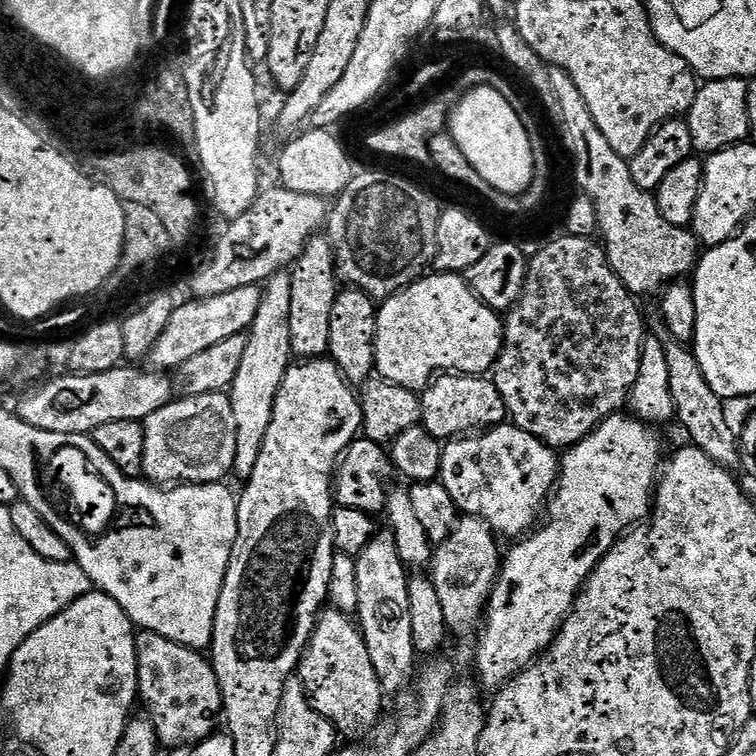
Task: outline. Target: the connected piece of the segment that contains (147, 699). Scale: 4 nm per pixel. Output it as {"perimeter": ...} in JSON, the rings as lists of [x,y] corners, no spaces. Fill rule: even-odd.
{"perimeter":[[[141,631],[136,638],[136,657],[138,658],[139,703],[144,704],[146,719],[156,731],[156,739],[168,748],[180,748],[183,744],[195,746],[207,736],[217,731],[216,720],[221,719],[224,699],[218,686],[218,678],[212,669],[211,659],[203,651],[175,644],[170,638],[162,638],[153,632]]]}

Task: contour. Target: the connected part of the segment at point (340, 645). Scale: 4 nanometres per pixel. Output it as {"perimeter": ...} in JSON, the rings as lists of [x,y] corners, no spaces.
{"perimeter":[[[331,606],[321,611],[320,618],[316,621],[316,629],[312,631],[308,649],[300,659],[298,679],[314,710],[318,710],[318,714],[325,716],[336,727],[341,737],[367,737],[373,731],[371,728],[376,723],[377,725],[381,723],[380,715],[384,712],[386,693],[384,687],[378,682],[378,674],[374,674],[374,662],[370,662],[364,635],[360,632],[357,621],[349,613],[339,612],[337,608]]]}

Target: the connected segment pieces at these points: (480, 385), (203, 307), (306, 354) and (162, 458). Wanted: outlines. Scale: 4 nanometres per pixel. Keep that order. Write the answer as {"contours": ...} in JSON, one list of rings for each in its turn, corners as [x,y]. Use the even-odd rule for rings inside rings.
{"contours":[[[[440,374],[423,389],[420,396],[420,424],[441,442],[497,428],[507,420],[506,402],[502,402],[498,386],[491,378],[484,376]]],[[[251,284],[205,300],[193,299],[192,304],[181,303],[172,312],[170,322],[166,322],[162,338],[158,338],[152,348],[151,367],[156,370],[179,370],[186,362],[190,362],[190,358],[194,358],[194,354],[202,354],[202,350],[207,350],[226,338],[247,333],[258,314],[260,294],[261,289]]],[[[327,235],[313,236],[300,257],[290,265],[290,271],[290,346],[293,357],[300,360],[327,357],[330,346],[330,310],[338,291],[336,259]]],[[[215,392],[173,399],[162,410],[150,414],[143,426],[143,479],[156,486],[218,484],[229,479],[238,446],[231,395]]]]}

